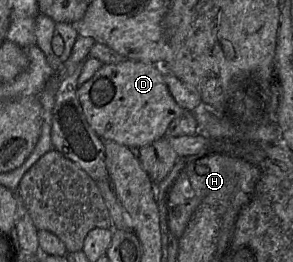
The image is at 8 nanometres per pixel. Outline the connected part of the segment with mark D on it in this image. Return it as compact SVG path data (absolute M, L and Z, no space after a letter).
M126 60L119 64L105 64L96 74L77 90L77 96L85 117L103 141L114 141L138 152L141 148L167 136L171 122L187 110L181 108L172 97L164 80L164 69L160 65Z

